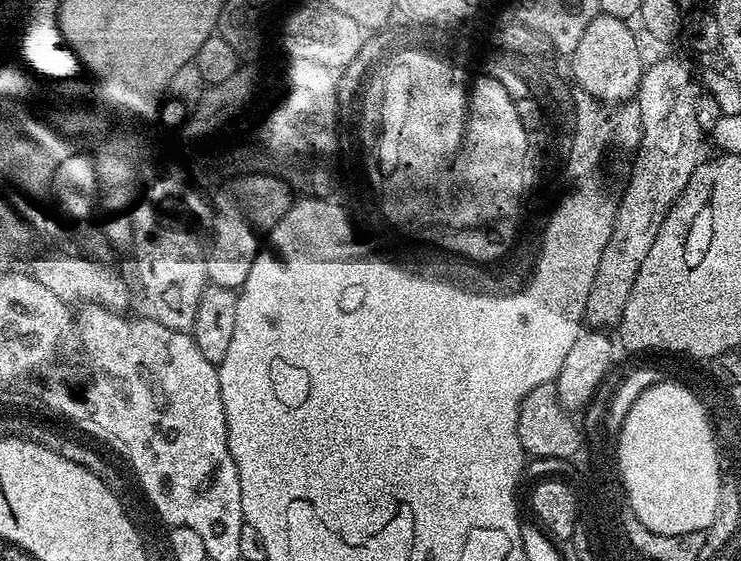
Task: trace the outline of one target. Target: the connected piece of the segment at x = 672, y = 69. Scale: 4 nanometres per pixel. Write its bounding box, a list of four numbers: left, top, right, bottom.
[585,56,704,328]

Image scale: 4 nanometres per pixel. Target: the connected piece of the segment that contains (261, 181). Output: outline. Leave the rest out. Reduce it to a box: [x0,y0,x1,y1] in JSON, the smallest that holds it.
[207,174,294,290]

